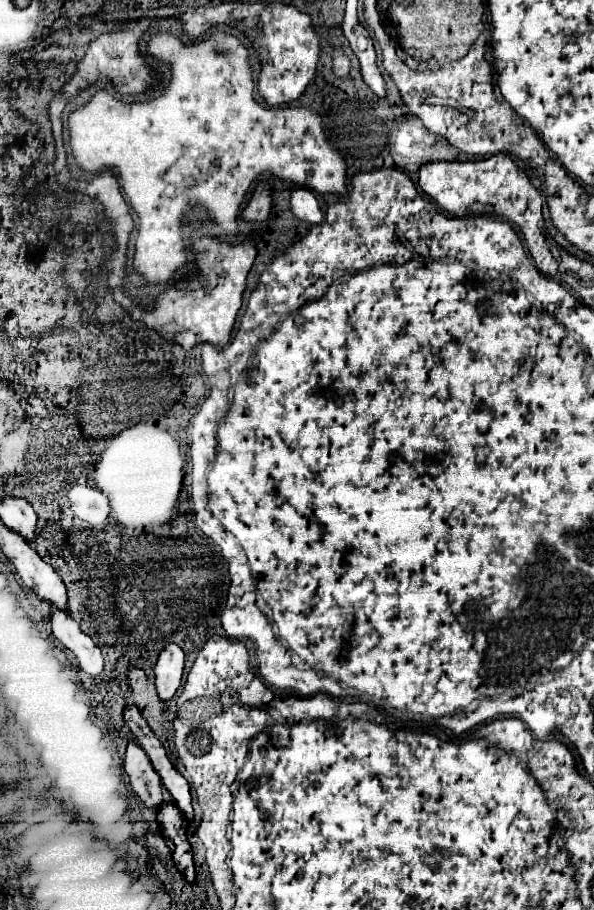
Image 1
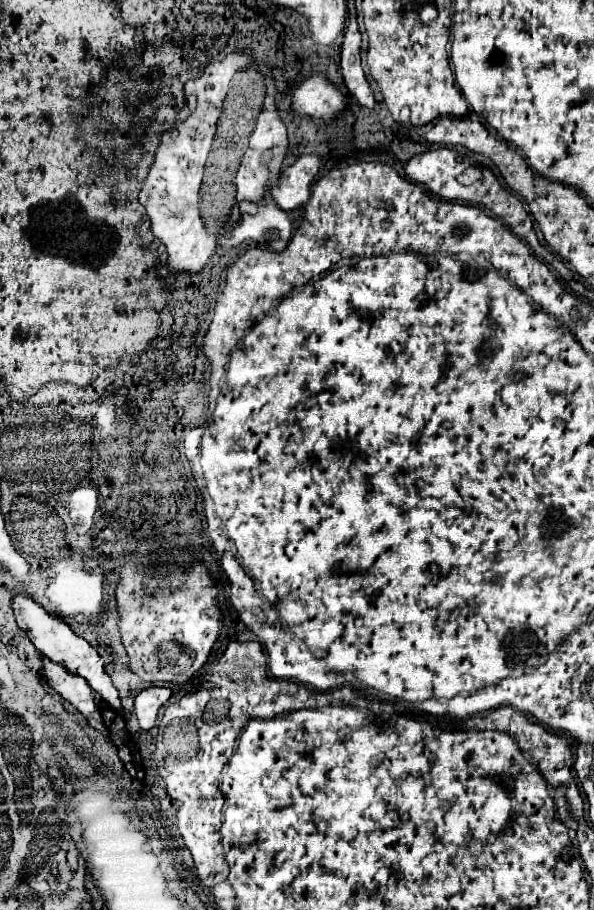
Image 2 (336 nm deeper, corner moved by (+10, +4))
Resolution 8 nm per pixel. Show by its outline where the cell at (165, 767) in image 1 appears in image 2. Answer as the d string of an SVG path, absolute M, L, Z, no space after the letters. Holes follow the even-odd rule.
M17 595L13 597L13 611L15 611L15 619L17 619L17 625L29 633L33 645L47 657L47 659L53 659L53 663L65 663L65 667L69 667L69 671L73 671L73 675L79 675L83 677L89 687L105 701L109 703L109 707L113 707L113 711L117 711L121 717L125 717L125 711L123 711L123 705L121 705L121 699L119 699L119 693L117 689L113 687L109 675L105 673L103 669L103 659L101 655L97 653L97 649L93 645L89 645L83 637L75 635L67 623L63 623L57 615L51 615L47 613L41 605L37 605L31 597L27 595Z

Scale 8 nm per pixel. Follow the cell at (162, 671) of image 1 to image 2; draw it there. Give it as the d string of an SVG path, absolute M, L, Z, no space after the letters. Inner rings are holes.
M147 687L135 697L135 715L139 719L141 729L151 729L155 725L159 707L171 697L169 687Z

